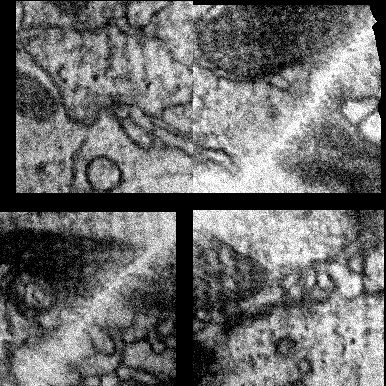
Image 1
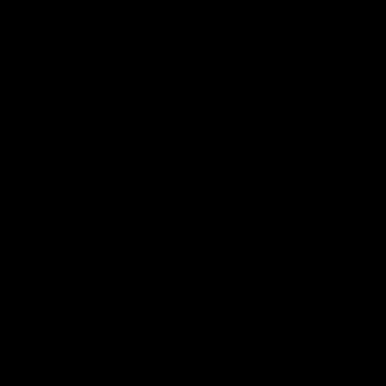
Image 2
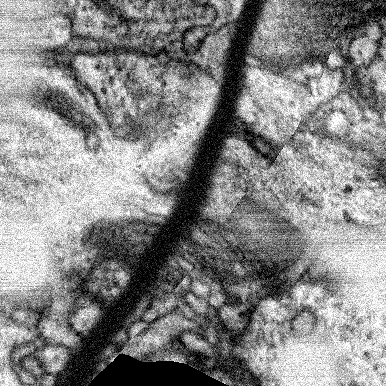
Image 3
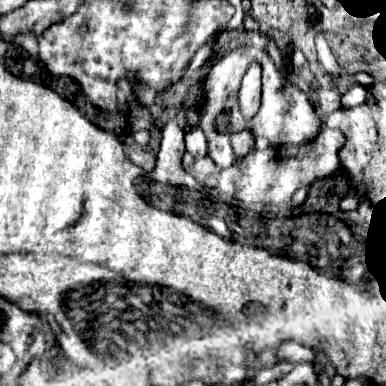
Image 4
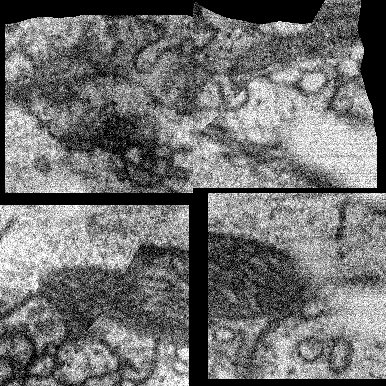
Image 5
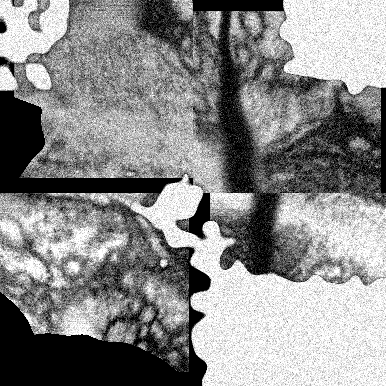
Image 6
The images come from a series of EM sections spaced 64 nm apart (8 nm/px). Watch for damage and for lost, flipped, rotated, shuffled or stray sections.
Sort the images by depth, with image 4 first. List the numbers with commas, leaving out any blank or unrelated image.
4, 6, 5, 3, 1

